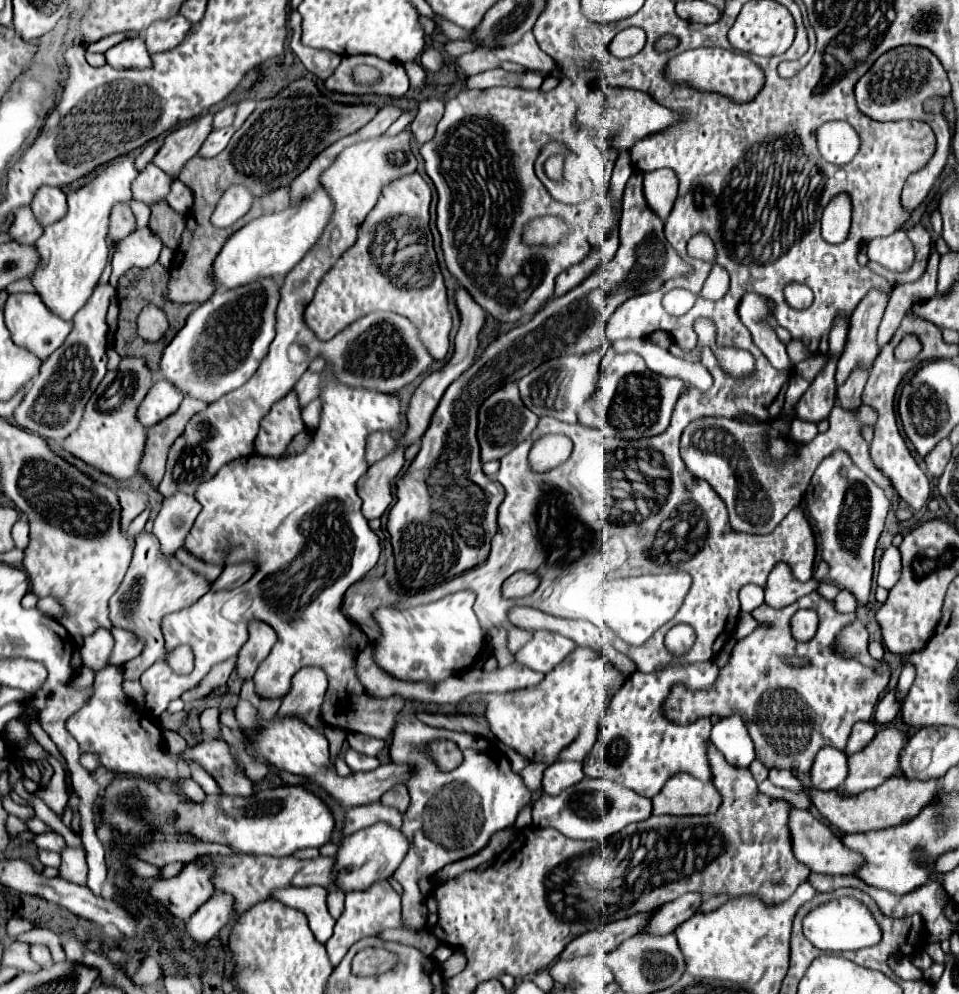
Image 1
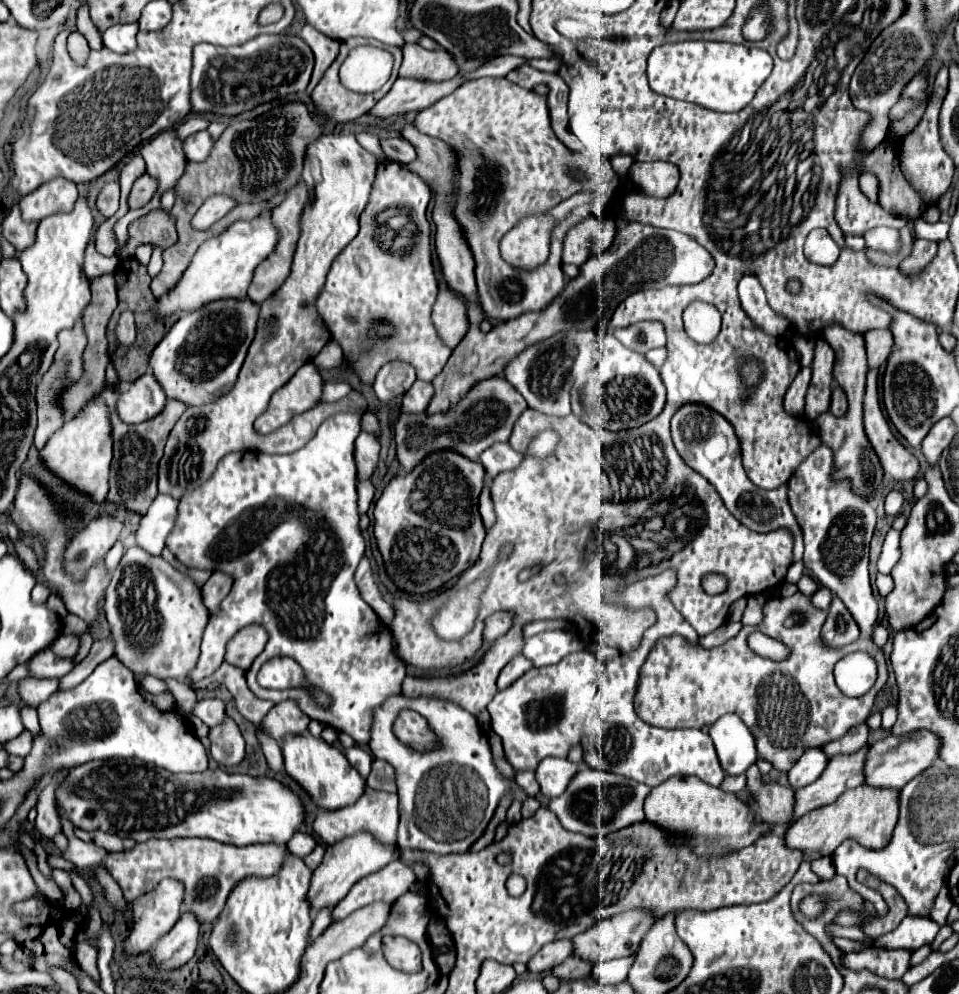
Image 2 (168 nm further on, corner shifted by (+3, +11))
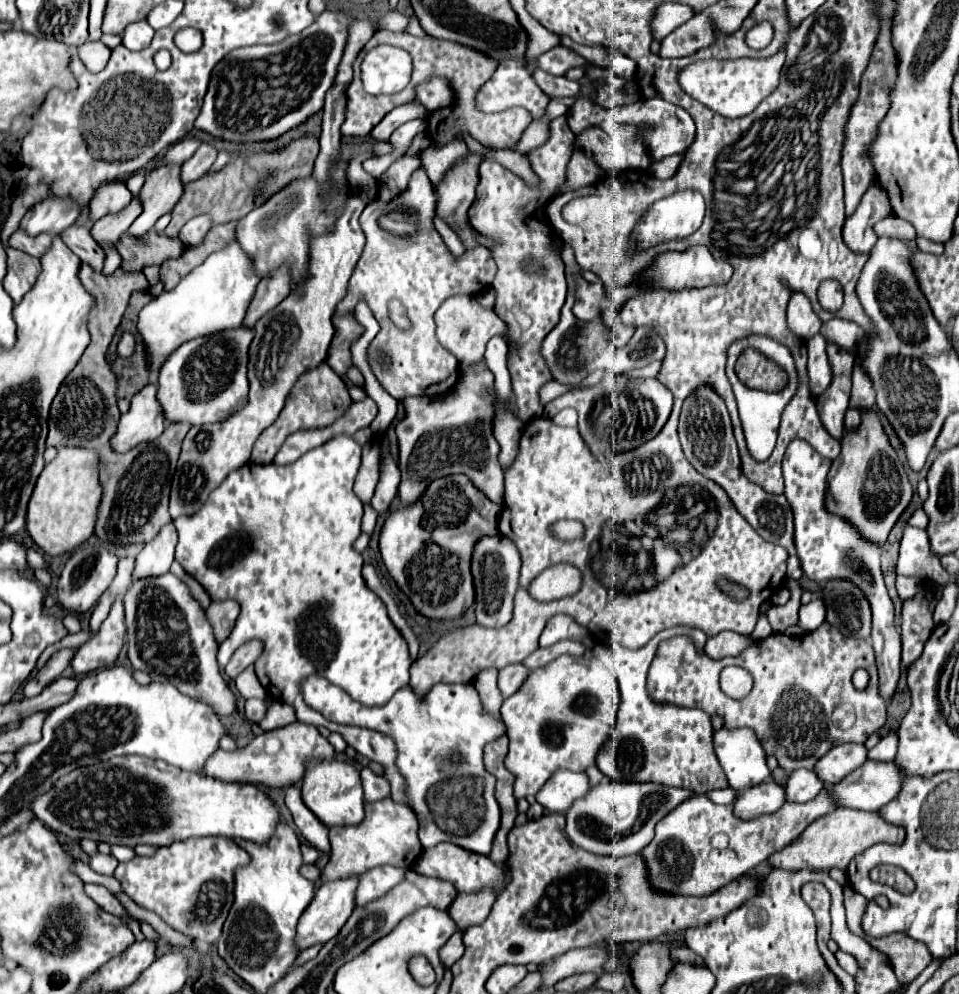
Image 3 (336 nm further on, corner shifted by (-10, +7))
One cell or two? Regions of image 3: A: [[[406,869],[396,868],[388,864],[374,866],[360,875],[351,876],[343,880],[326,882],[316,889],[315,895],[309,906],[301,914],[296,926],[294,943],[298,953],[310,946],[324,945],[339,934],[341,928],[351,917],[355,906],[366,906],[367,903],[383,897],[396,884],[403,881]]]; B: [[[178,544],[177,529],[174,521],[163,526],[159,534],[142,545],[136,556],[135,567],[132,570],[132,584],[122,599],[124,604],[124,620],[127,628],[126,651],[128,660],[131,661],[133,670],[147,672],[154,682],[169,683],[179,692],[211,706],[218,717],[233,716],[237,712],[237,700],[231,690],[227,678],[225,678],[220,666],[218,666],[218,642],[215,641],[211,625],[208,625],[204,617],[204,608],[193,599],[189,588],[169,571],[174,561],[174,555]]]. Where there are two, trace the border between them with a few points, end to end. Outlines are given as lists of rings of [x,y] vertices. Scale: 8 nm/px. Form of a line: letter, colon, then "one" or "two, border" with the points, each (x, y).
A: two, border (358, 875), (357, 884), (354, 889), (354, 902), (356, 904)
B: two, border (169, 572), (167, 571), (161, 576), (146, 577), (132, 581)

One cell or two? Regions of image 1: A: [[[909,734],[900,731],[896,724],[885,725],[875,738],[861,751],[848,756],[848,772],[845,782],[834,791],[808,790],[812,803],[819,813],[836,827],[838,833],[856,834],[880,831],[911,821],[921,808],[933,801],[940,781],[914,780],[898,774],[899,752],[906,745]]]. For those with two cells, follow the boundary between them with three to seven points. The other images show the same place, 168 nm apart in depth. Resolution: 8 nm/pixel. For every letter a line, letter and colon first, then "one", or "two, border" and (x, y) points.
A: two, border (897, 773), (889, 776), (876, 787), (863, 790), (854, 796), (842, 796), (835, 791)

